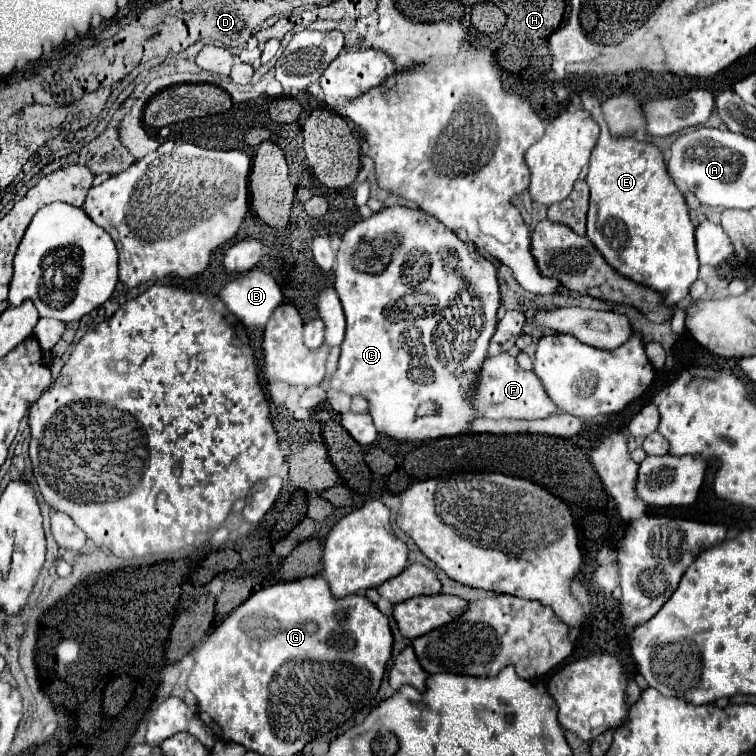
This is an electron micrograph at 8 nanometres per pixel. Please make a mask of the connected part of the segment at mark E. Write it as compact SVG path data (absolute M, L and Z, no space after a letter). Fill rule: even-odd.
M581 92L581 104L585 110L593 114L595 122L601 126L601 136L593 148L587 174L587 184L591 188L587 213L587 236L593 240L597 250L619 274L635 280L637 284L655 288L665 296L665 304L675 306L683 296L687 296L689 286L697 280L697 270L699 270L699 260L695 250L695 226L689 218L685 196L669 178L663 152L655 144L639 142L633 136L627 136L627 138L613 136L605 124L601 102L593 94Z

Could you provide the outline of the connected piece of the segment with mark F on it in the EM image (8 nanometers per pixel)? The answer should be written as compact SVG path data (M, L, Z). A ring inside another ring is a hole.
M509 354L487 358L479 374L479 386L473 396L473 406L485 418L515 418L515 420L543 420L559 414L559 408L549 400L541 380L535 372L523 370L517 360Z

